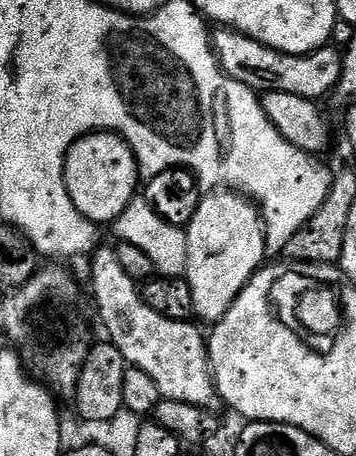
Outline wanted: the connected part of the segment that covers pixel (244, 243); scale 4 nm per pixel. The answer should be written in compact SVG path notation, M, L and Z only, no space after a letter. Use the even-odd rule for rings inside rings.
M231 190L209 192L212 193L201 199L194 218L186 225L186 279L190 290L194 290L195 319L214 326L228 313L240 291L252 280L252 275L260 271L265 263L266 245L264 222L253 201Z

